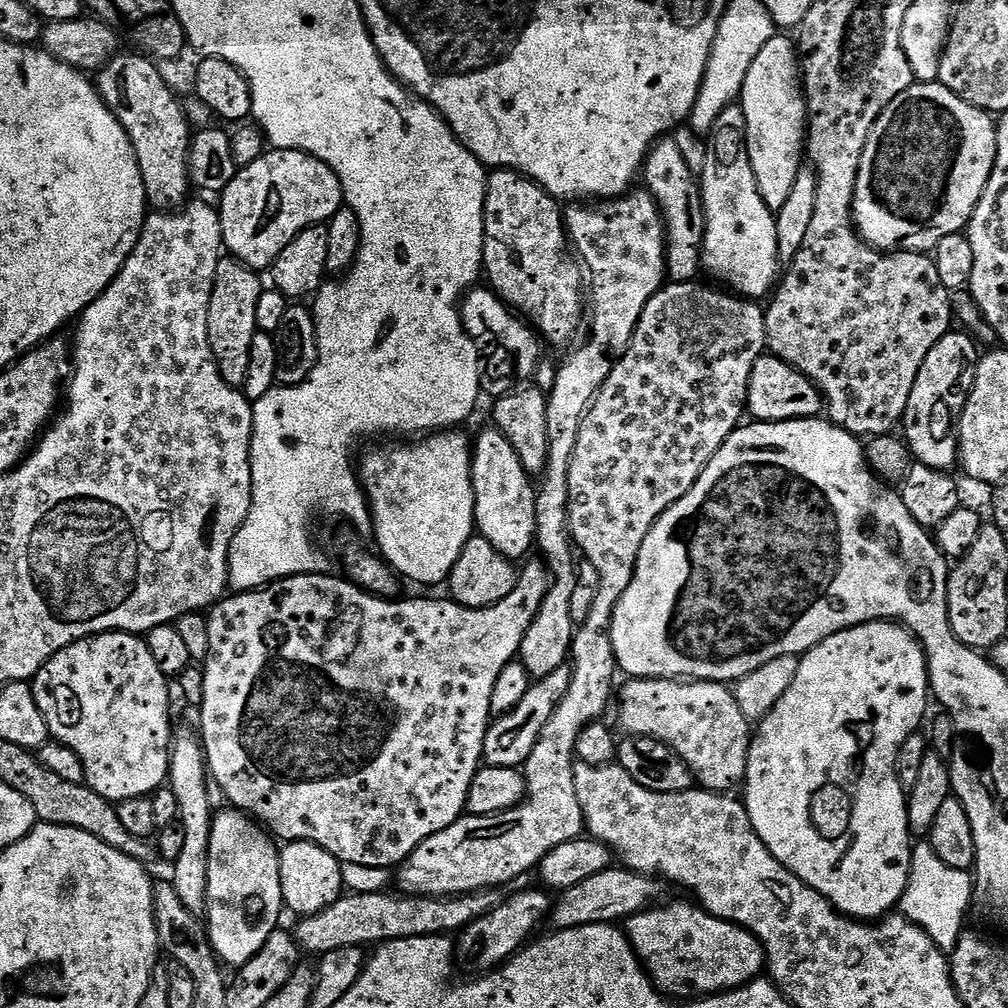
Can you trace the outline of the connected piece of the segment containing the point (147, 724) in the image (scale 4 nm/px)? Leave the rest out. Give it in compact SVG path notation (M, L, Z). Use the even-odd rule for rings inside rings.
M103 632L97 636L87 636L85 640L74 642L66 646L58 654L48 659L48 664L38 670L38 674L30 682L34 702L38 702L38 710L42 710L42 718L46 718L46 726L51 739L58 744L65 744L82 758L84 767L84 783L94 789L102 798L119 802L126 798L138 798L139 796L151 797L153 792L165 787L170 776L170 765L172 763L172 741L174 739L174 723L172 724L172 700L168 697L169 677L158 670L158 662L154 662L154 654L150 654L147 639L130 632Z

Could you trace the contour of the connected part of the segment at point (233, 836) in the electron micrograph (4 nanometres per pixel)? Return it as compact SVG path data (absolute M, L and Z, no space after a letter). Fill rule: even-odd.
M227 810L228 812L217 811L212 817L212 829L210 830L210 858L208 859L208 910L206 913L206 927L208 937L212 943L212 949L220 957L225 965L233 964L233 969L239 970L244 964L250 962L254 958L254 954L258 954L258 950L262 950L262 946L266 942L266 938L270 938L270 934L277 931L280 920L280 912L285 911L284 899L282 898L282 882L280 881L280 848L277 841L257 821L249 818L245 813L239 810Z

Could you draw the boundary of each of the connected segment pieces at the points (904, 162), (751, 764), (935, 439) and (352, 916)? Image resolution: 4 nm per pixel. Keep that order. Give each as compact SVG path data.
M913 82L878 118L864 147L852 203L857 232L882 252L931 253L950 234L961 234L990 182L996 161L996 125L993 113L970 106L939 82Z
M871 620L869 624L842 630L804 653L800 657L798 674L794 674L794 682L790 682L790 690L786 690L786 694L778 698L778 706L774 706L774 710L770 710L770 714L766 714L766 718L759 721L755 729L742 785L742 803L748 809L750 822L770 854L774 854L774 858L778 858L778 862L790 869L803 884L826 897L843 916L850 916L861 922L879 921L899 905L906 890L914 837L908 828L908 798L906 790L900 785L900 777L896 774L896 759L906 738L913 736L919 729L916 727L923 722L924 715L928 712L928 700L930 704L928 660L924 657L924 647L903 624Z
M948 331L936 343L934 350L926 354L926 362L922 362L922 370L918 370L914 390L910 390L910 402L902 421L902 436L913 457L921 464L946 473L951 473L960 459L958 417L966 399L965 389L960 389L960 379L964 376L964 367L975 365L978 360L977 341L967 331L956 331Z
M485 890L483 892L468 892L464 896L450 896L441 898L438 896L410 896L407 894L395 894L387 896L387 891L361 892L359 894L344 894L339 900L335 900L326 910L322 910L313 916L303 917L300 924L294 928L296 943L300 945L305 953L316 952L323 954L342 950L343 948L364 948L387 944L390 940L413 940L423 936L443 936L445 934L459 934L464 931L470 922L490 914L497 906L505 903L506 896L500 890Z

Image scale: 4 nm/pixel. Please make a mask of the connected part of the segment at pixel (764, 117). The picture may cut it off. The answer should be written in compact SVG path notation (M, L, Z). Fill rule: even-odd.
M777 34L762 46L750 74L740 91L738 101L746 114L746 142L750 154L750 166L754 166L754 178L766 206L777 213L786 206L790 190L794 190L794 178L798 178L806 160L808 134L808 102L804 98L802 57L798 44L788 34Z

